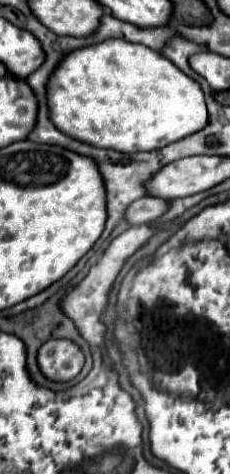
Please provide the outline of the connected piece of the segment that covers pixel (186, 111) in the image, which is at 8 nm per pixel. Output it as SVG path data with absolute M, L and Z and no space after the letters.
M117 38L105 40L91 48L79 48L79 52L71 52L71 56L59 64L55 76L51 76L51 84L47 84L47 88L51 122L57 124L63 134L69 134L81 142L89 142L97 148L111 148L129 154L153 152L179 142L209 124L205 94L193 78L183 74L159 52L143 44L133 44Z

